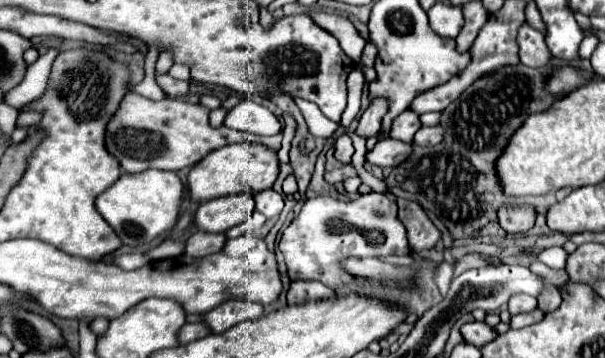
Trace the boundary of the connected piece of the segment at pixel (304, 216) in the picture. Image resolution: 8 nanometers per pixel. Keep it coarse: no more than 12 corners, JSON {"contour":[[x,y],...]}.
{"contour":[[382,193],[308,199],[278,245],[292,281],[410,253]]}

